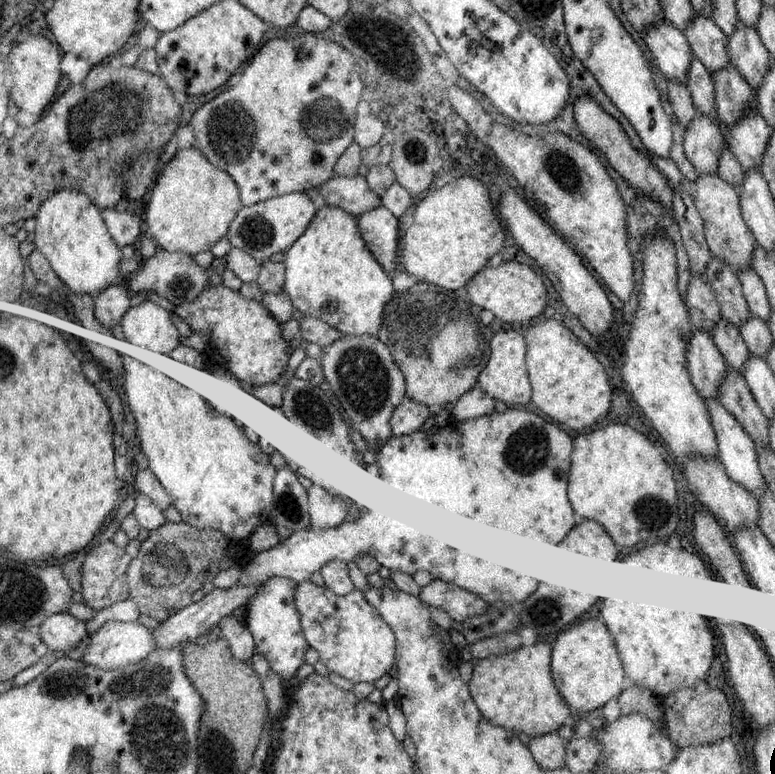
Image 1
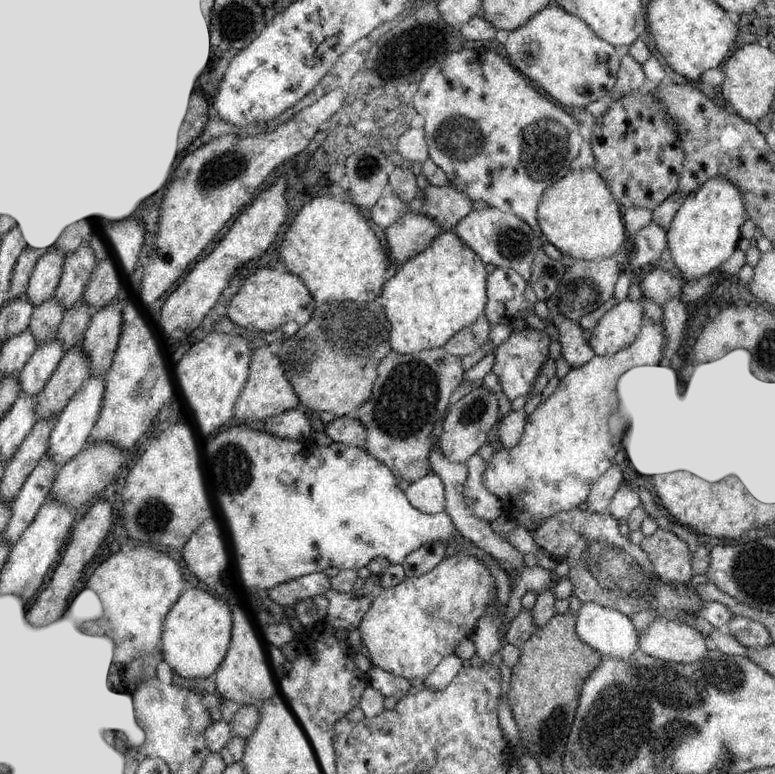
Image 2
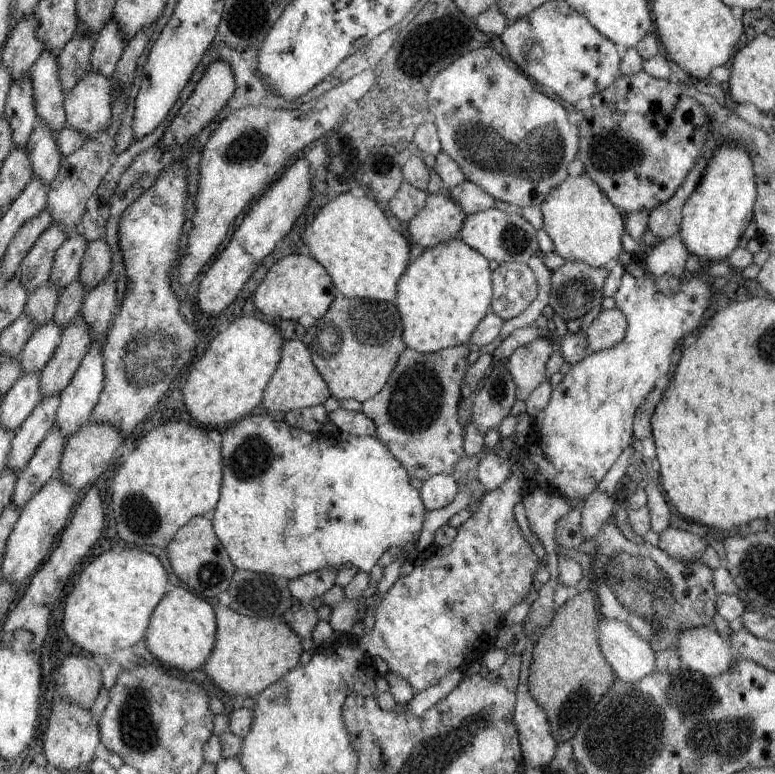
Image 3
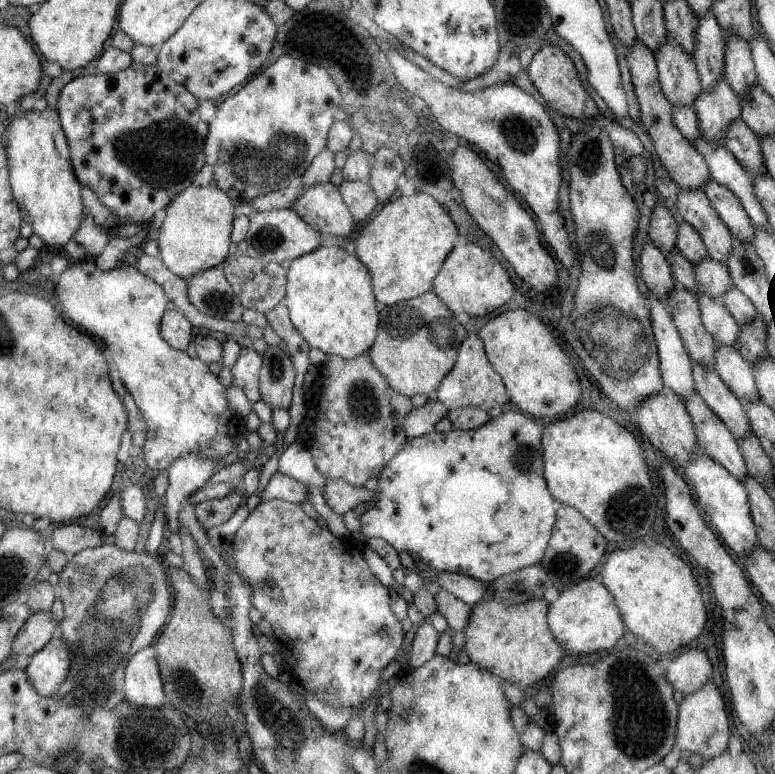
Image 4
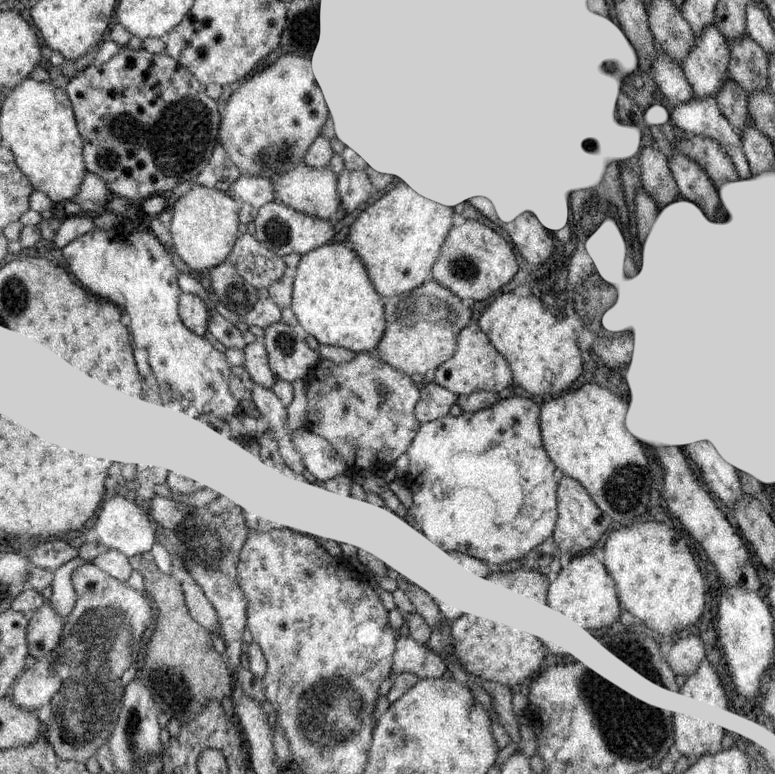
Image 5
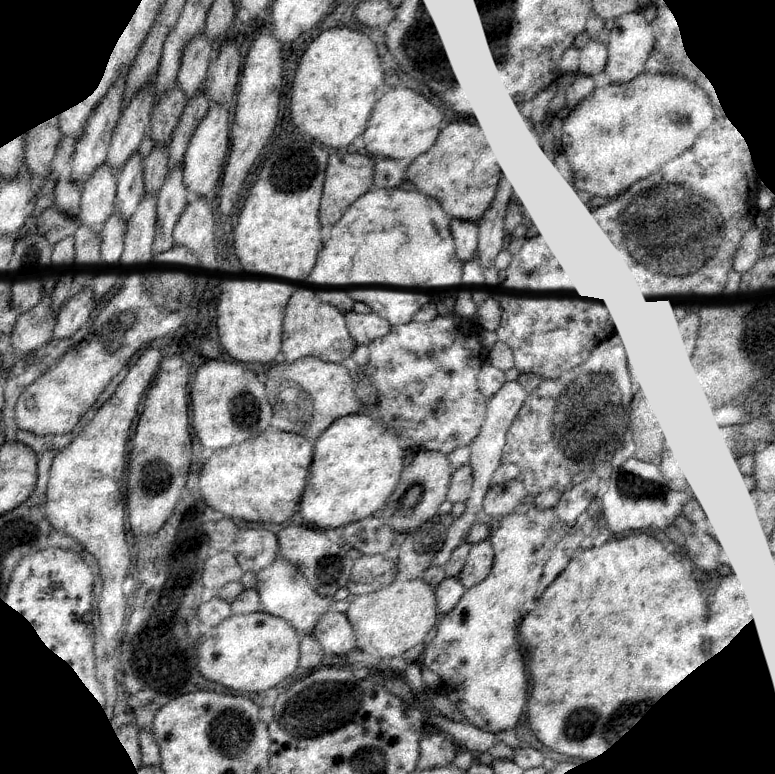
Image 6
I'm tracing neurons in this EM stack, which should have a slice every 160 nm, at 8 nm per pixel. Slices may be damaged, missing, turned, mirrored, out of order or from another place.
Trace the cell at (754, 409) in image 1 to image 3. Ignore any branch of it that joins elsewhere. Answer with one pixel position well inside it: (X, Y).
(74, 341)

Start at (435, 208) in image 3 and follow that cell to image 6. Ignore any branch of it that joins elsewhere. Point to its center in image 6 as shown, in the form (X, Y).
(284, 591)

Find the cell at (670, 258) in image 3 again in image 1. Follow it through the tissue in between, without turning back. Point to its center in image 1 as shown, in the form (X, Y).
(110, 307)

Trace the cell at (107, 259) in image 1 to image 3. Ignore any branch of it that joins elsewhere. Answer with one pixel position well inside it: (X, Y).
(713, 219)

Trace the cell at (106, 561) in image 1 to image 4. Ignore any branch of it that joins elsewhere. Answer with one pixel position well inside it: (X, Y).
(71, 539)

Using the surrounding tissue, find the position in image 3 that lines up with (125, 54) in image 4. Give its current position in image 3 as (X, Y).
(649, 54)

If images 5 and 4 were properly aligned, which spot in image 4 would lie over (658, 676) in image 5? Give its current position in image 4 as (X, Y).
(654, 684)

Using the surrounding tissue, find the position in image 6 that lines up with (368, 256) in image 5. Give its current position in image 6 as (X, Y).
(287, 485)

